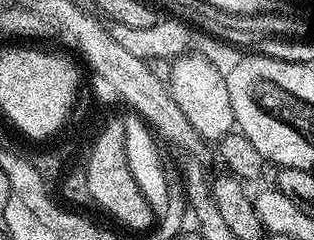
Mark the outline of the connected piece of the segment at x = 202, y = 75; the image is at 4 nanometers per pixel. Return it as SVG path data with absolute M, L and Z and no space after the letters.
M193 53L180 55L173 59L171 64L167 86L175 105L179 105L183 117L187 117L191 129L195 129L195 133L205 141L219 141L223 136L230 134L235 124L231 109L231 93L227 93L227 81L223 71L211 60Z

